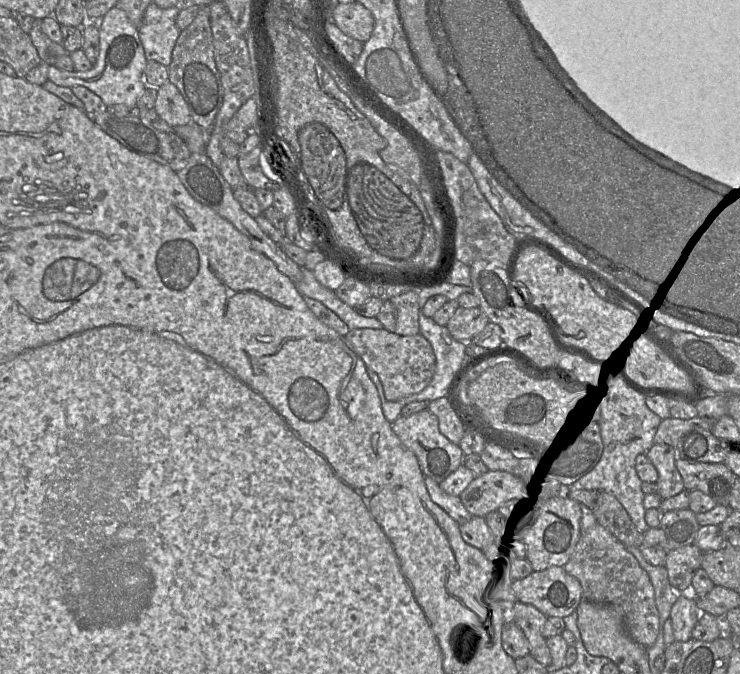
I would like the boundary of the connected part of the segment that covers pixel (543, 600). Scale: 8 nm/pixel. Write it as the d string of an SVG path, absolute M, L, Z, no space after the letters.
M552 566L516 579L516 595L518 601L534 606L546 617L564 618L579 606L582 587L564 567Z

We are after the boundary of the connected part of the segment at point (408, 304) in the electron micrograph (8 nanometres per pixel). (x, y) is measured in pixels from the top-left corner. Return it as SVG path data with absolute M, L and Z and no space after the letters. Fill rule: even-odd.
M409 291L384 301L376 318L384 329L401 336L410 336L420 333L419 313L418 294Z

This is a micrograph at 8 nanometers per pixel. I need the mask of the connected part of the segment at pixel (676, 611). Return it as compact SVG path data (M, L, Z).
M690 592L679 595L670 613L674 638L677 642L686 642L692 639L691 632L701 613L697 607L696 598Z

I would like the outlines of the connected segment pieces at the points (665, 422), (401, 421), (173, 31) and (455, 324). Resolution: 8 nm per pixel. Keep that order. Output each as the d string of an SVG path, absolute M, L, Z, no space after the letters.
M700 416L686 420L673 417L663 419L654 436L654 443L668 444L676 447L678 441L685 434L689 433L695 428L712 430L716 424L716 421L717 420L713 418Z
M427 409L407 417L399 416L392 423L392 431L415 454L423 475L438 484L463 464L463 451L440 433L437 417Z
M154 2L147 7L139 26L139 37L148 61L153 60L168 67L181 30L176 25L179 9L160 8Z
M458 306L446 326L455 340L469 343L485 328L488 322L487 316L479 307Z

